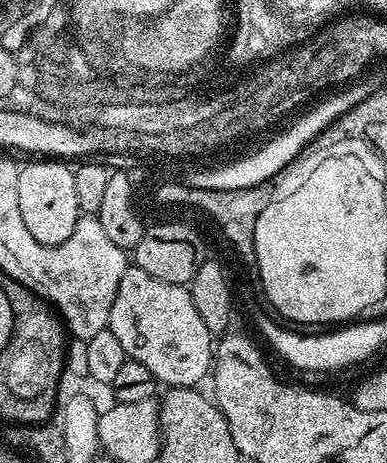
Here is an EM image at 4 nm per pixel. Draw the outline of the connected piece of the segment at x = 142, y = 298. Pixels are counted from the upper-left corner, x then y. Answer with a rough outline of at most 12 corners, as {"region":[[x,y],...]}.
{"region":[[129,266],[109,314],[128,360],[167,388],[213,368],[190,287]]}

